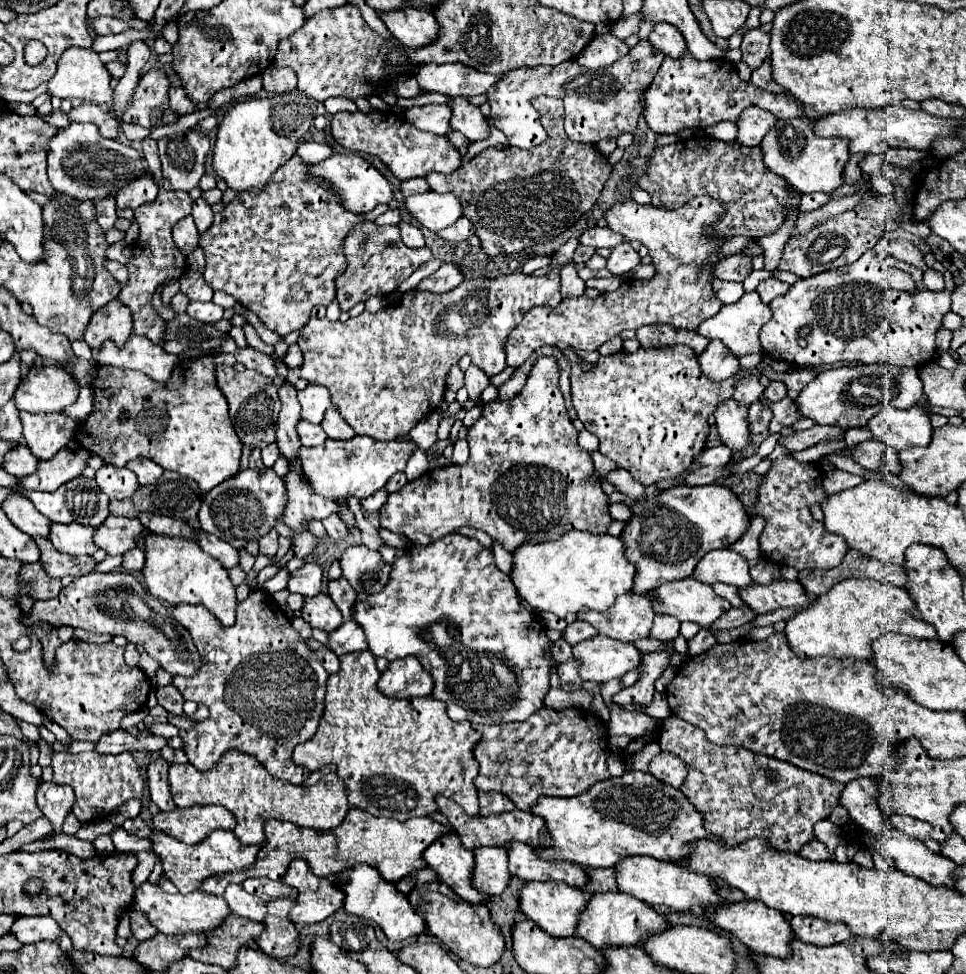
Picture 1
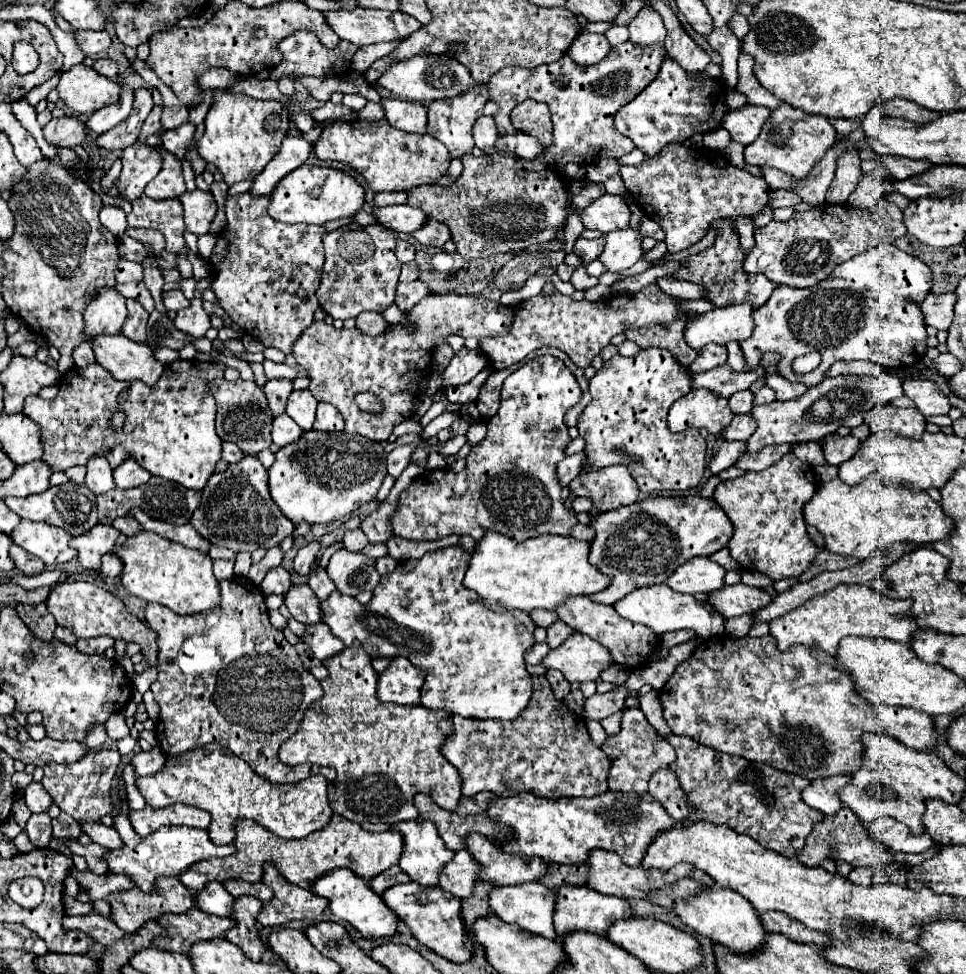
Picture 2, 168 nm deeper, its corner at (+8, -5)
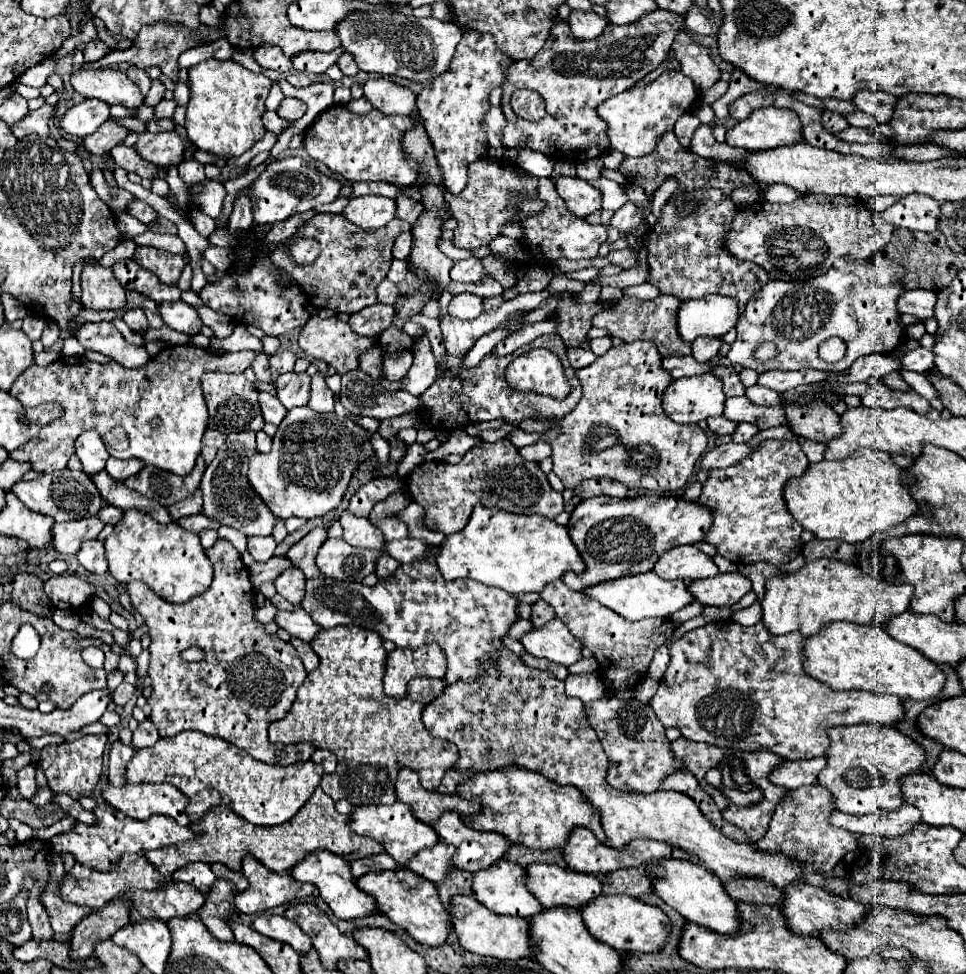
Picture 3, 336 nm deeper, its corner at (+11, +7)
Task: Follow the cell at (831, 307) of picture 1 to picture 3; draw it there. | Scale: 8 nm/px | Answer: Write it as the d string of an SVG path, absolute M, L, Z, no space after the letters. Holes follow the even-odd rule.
M877 253L877 255L867 257L867 259L839 257L839 259L835 259L833 267L825 275L819 275L819 277L813 277L807 281L777 281L777 279L769 281L745 305L745 311L737 321L737 341L731 345L727 357L731 363L741 363L743 367L755 369L757 373L765 373L771 369L781 369L781 371L799 371L799 369L843 371L843 369L851 367L851 363L857 357L871 355L871 353L889 355L897 347L901 347L905 337L907 337L907 333L905 333L907 327L899 321L901 313L897 309L897 299L905 291L903 277L905 277L903 263L891 261L883 253ZM831 337L839 337L847 345L847 353L839 363L825 363L817 355L819 345ZM763 341L773 341L779 347L779 355L765 365L761 365L753 359L755 347Z

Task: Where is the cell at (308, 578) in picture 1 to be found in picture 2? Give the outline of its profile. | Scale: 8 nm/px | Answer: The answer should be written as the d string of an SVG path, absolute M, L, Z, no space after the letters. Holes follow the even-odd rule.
M272 567L264 581L260 583L260 589L264 595L270 595L270 593L278 593L278 595L284 595L288 589L292 587L290 583L290 573L284 569L284 567Z

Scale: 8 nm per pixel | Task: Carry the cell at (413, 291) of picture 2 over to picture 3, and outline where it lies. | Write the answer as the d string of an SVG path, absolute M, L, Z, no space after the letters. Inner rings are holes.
M383 279L383 283L379 283L377 287L377 299L379 303L387 303L387 305L393 305L397 299L399 299L399 289L395 283L391 283L389 279Z

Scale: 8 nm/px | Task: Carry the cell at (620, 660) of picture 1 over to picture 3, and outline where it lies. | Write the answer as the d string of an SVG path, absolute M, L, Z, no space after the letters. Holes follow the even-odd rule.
M553 619L545 627L533 629L531 633L521 637L521 643L527 653L565 667L577 663L583 657L583 643L565 627L561 619Z

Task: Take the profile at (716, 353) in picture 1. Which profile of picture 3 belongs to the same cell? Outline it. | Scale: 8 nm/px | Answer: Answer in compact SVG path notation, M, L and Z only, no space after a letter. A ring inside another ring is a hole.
M699 337L693 341L693 357L697 361L709 361L719 353L721 339L717 337Z

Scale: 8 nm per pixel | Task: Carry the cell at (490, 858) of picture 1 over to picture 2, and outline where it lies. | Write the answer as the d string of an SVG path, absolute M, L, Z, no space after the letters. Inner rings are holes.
M458 851L454 853L452 861L446 863L446 867L442 867L442 875L438 877L438 887L458 899L470 897L478 871L480 865L474 863L472 855L468 855L468 851Z

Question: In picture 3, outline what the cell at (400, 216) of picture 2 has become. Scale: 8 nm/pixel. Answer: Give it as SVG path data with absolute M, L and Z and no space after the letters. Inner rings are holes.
M363 195L353 197L345 207L343 215L363 229L377 229L387 225L395 217L395 199L383 195Z

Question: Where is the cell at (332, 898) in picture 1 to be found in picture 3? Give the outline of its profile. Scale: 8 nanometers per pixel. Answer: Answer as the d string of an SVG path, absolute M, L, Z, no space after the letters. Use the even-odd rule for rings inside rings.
M253 855L243 859L243 873L249 879L249 889L237 895L233 903L241 913L247 915L255 915L295 899L305 899L315 891L313 883L301 883L289 873L269 871Z

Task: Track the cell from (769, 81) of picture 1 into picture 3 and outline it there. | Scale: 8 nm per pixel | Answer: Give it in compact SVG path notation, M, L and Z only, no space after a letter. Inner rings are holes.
M765 107L751 119L737 123L727 131L727 143L749 151L767 151L783 145L795 145L803 137L803 123L793 109Z

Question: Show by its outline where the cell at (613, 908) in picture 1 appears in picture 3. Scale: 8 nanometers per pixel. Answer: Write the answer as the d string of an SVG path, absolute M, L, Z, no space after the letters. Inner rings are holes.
M533 863L527 867L529 889L545 909L573 907L583 909L603 893L603 885L593 875L579 875L559 865Z

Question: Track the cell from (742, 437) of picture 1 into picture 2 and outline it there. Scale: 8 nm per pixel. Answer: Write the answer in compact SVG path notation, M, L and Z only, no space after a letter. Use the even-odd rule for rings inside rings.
M694 389L680 397L668 411L668 427L678 433L686 429L708 429L720 437L722 429L730 425L734 413L728 407L728 399L714 395L706 389Z

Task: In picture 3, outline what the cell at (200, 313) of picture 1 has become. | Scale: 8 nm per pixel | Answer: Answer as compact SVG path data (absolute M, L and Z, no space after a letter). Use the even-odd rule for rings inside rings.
M175 301L175 303L161 303L161 309L159 309L163 321L167 327L175 329L175 331L181 331L189 337L197 335L203 327L203 321L197 313L197 309L185 301Z

